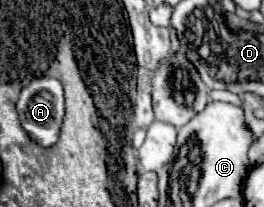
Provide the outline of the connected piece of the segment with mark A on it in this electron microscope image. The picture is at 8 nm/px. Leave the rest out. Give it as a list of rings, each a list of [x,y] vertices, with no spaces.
[[[56,78],[34,80],[34,90],[24,88],[16,102],[22,130],[42,148],[58,142],[64,118],[64,90]]]

